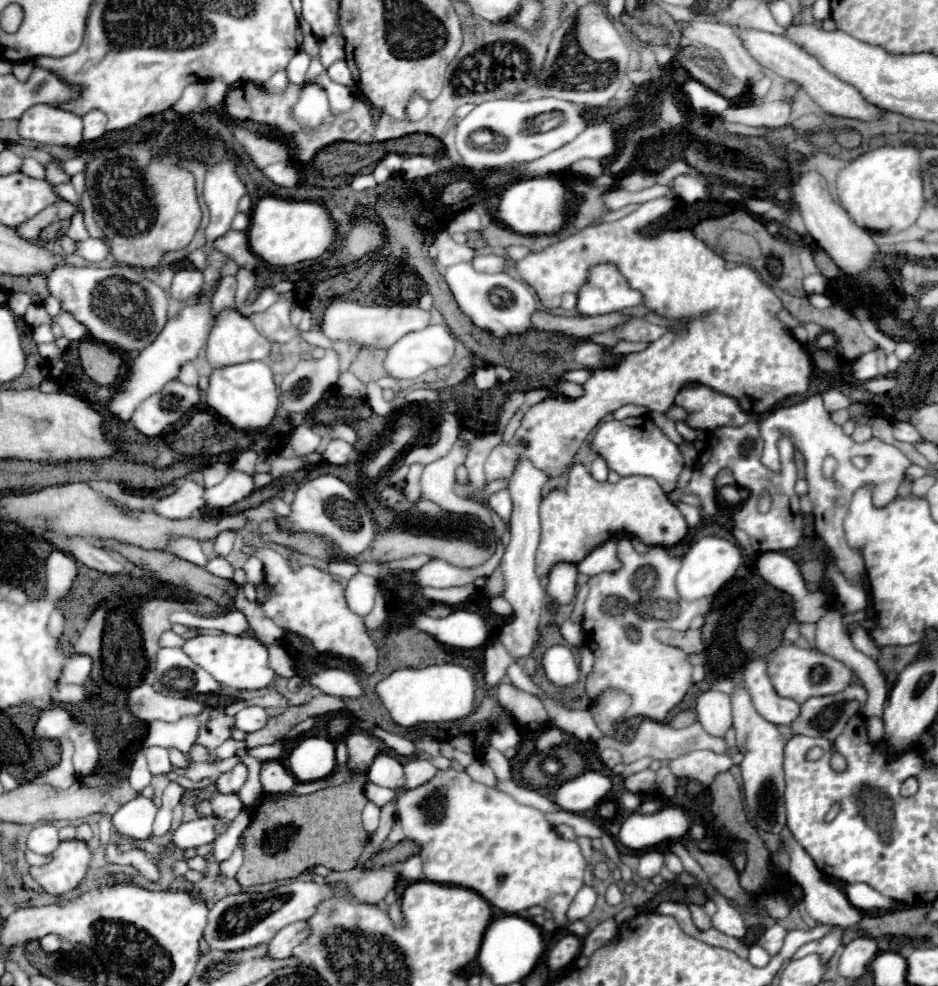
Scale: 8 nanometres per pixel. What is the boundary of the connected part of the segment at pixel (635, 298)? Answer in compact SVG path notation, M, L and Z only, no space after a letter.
M612 264L590 268L588 282L578 292L578 312L600 316L642 304L642 292L628 288L628 282Z

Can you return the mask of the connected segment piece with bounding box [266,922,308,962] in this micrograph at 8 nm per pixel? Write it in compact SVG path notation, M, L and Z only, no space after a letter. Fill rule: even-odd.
M296 922L292 926L286 926L266 946L266 958L274 960L274 962L284 962L290 956L292 946L298 940L304 940L306 936L308 936L308 928L306 928L304 922Z

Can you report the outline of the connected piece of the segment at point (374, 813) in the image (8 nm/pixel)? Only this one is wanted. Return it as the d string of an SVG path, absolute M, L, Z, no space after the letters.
M368 802L364 808L364 814L362 814L362 824L364 824L364 830L368 832L368 836L372 836L376 832L378 822L380 822L380 808L374 802Z

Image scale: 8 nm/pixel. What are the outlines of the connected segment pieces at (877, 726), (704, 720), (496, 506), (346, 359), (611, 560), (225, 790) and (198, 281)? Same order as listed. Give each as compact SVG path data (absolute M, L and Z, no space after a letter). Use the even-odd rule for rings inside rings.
M866 718L866 732L868 732L868 742L878 743L884 735L884 725L880 718Z
M716 690L702 692L696 700L696 714L708 734L724 736L726 730L732 726L730 696Z
M498 492L498 494L492 494L492 498L490 498L490 506L492 506L492 510L502 518L502 520L508 520L510 518L510 510L508 510L508 498L502 494L502 492Z
M334 342L334 350L338 352L340 356L340 366L342 370L348 370L350 364L360 356L360 350L348 342Z
M610 538L608 542L600 544L582 562L578 562L578 572L586 574L586 576L594 576L594 574L600 574L600 572L618 570L620 560L618 560L616 548L618 548L618 538Z
M236 764L232 770L224 772L218 780L216 780L216 792L220 794L236 794L242 784L246 782L246 776L248 776L248 770L244 764Z
M180 270L174 276L170 296L178 300L196 298L202 290L202 272L200 270Z

